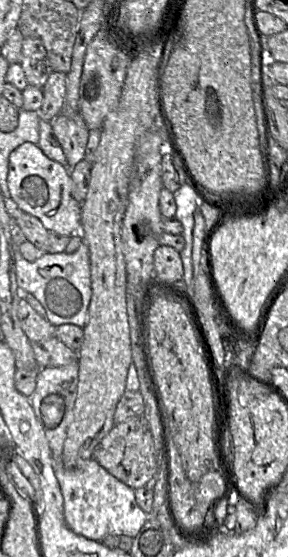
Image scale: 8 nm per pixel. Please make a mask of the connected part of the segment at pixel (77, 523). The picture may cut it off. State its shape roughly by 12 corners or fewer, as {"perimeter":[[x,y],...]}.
{"perimeter":[[94,458],[53,467],[65,521],[94,541],[134,538],[148,519],[135,489]]}

